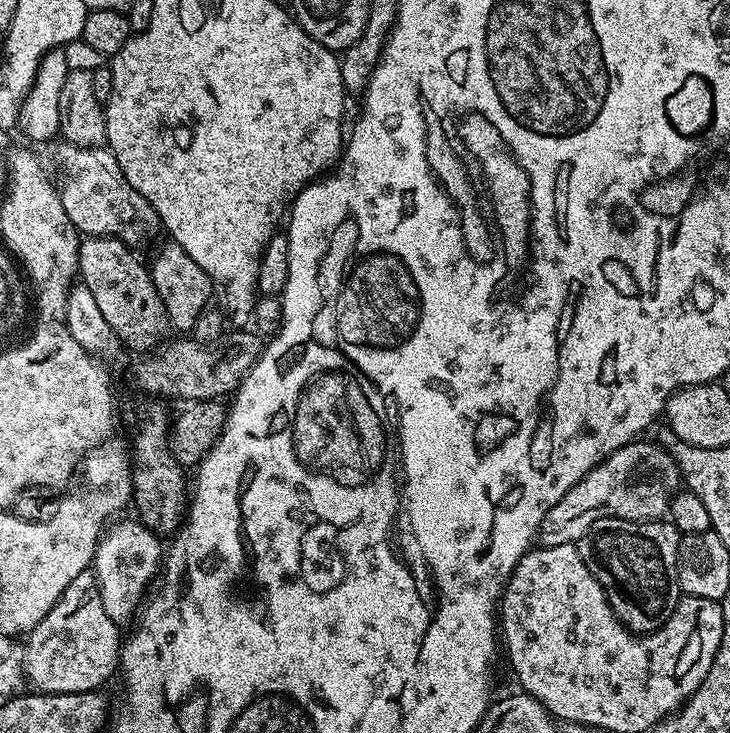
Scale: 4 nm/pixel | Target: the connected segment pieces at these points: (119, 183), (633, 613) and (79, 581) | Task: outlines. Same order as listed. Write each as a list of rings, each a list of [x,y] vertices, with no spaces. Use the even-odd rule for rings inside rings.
[[[67,142],[55,145],[56,164],[60,167],[59,194],[62,210],[73,228],[84,236],[116,236],[129,246],[137,246],[144,236],[152,236],[161,227],[154,206],[126,182],[122,166],[107,146],[79,148]]]
[[[603,516],[578,542],[586,570],[598,578],[614,614],[630,632],[658,630],[680,601],[676,580],[676,555],[681,533],[664,520],[623,520]]]
[[[92,570],[80,572],[78,578],[74,578],[74,582],[70,582],[70,586],[66,586],[66,590],[58,598],[58,602],[54,602],[54,606],[50,610],[50,614],[46,614],[46,618],[42,618],[42,622],[38,622],[38,626],[34,626],[32,632],[27,633],[26,647],[24,649],[24,675],[27,683],[38,692],[94,692],[103,689],[104,683],[117,671],[120,662],[120,650],[122,647],[122,632],[114,623],[109,615],[103,610],[102,595],[99,593],[96,575]]]

